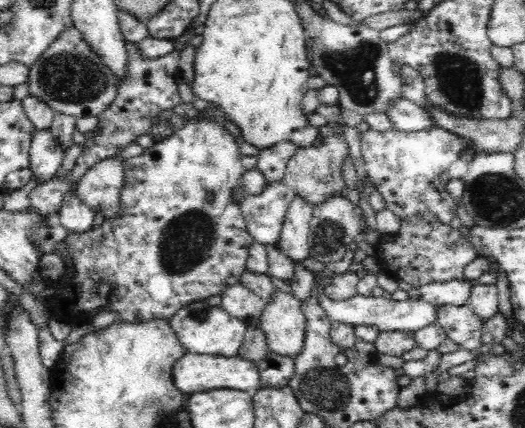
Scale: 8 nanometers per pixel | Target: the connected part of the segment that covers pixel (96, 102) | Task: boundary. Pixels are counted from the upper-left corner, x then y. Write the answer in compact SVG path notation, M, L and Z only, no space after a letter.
M75 27L65 29L30 67L28 93L47 103L54 112L85 117L98 116L116 98L118 79L83 39Z

